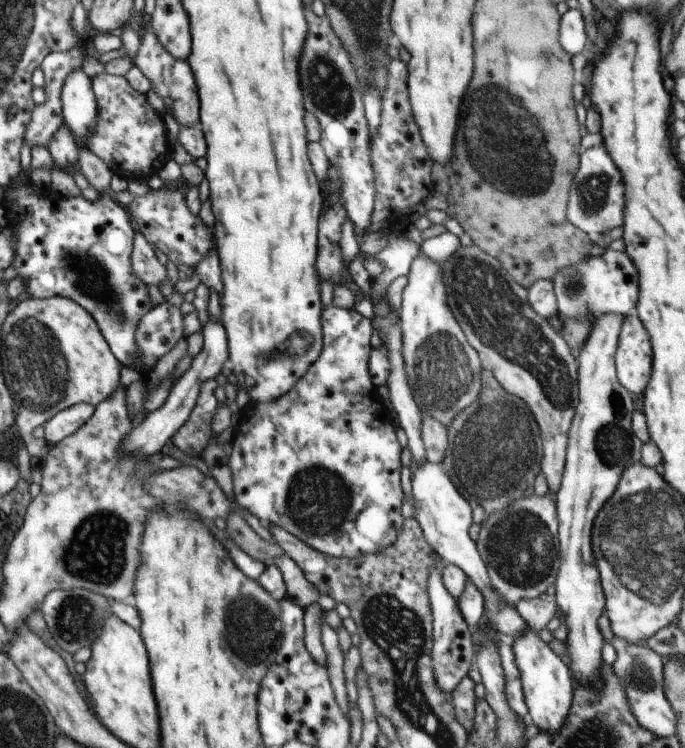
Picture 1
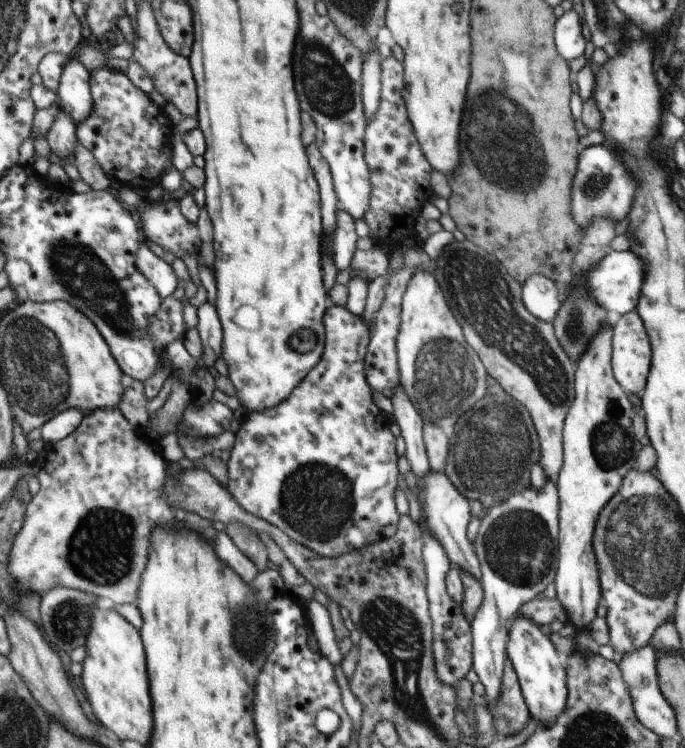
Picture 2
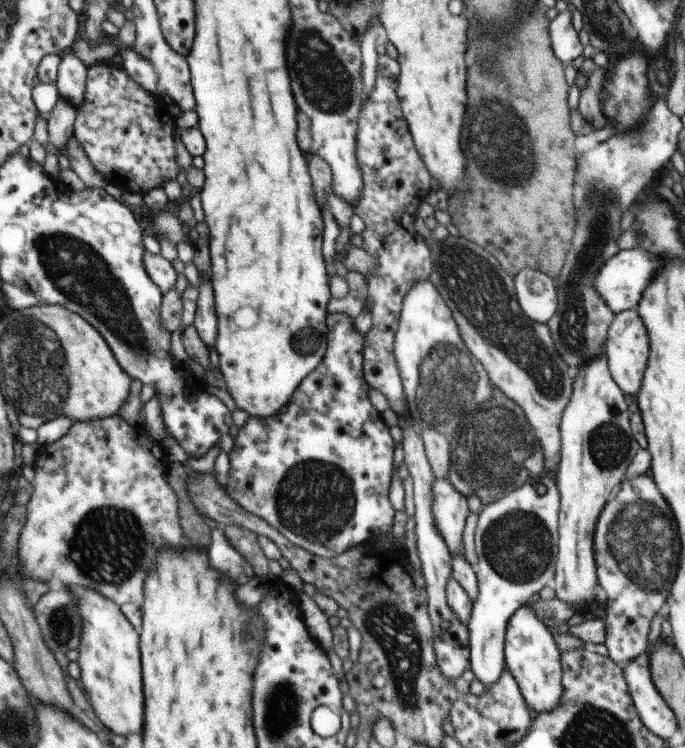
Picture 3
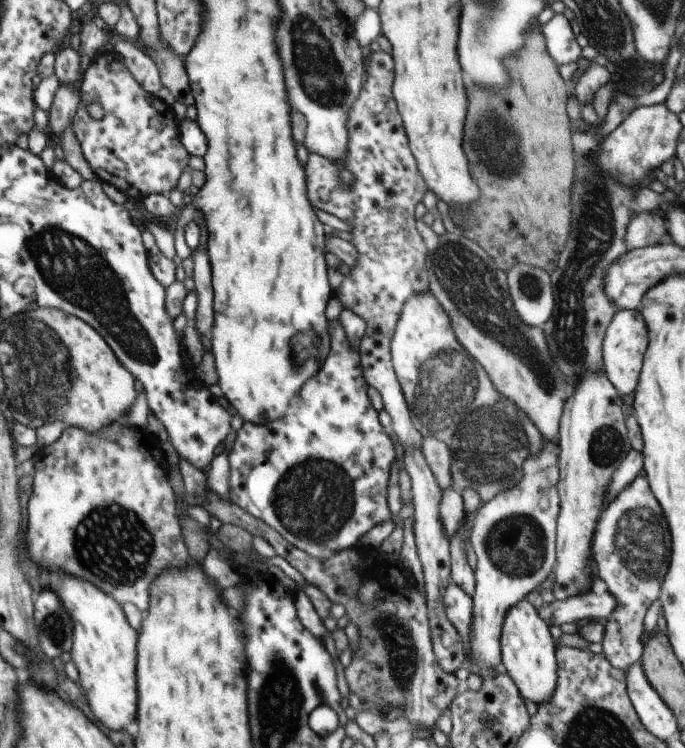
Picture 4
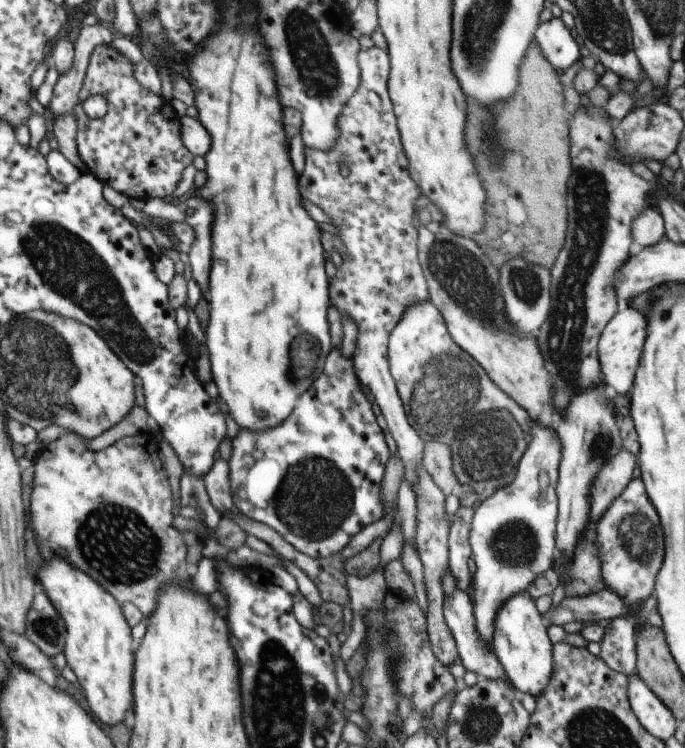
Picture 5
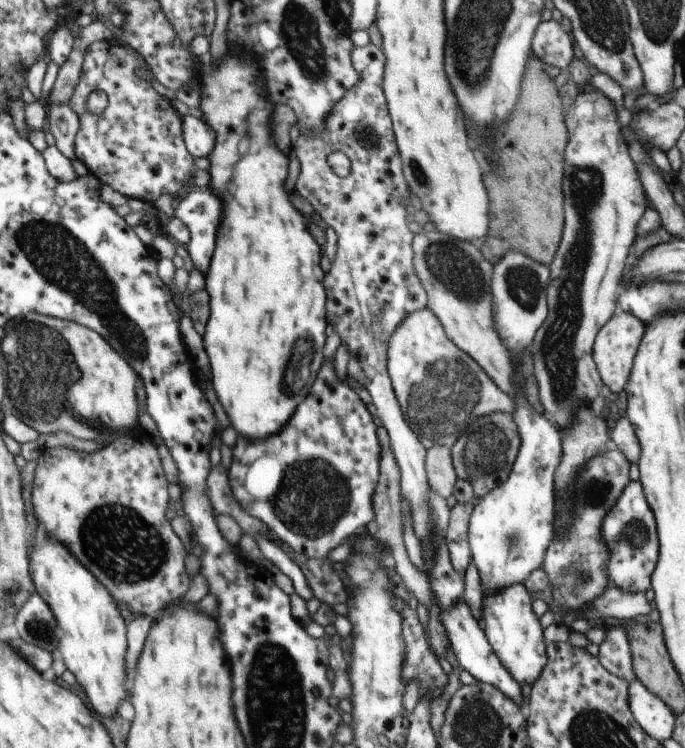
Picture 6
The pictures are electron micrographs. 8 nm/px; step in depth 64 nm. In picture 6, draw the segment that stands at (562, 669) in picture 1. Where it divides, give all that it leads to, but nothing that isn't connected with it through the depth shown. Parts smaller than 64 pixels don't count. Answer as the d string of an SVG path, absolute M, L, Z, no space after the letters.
M523 584L504 590L483 592L484 624L482 629L496 656L520 686L536 684L544 666L548 664L544 629L532 608L533 599Z

